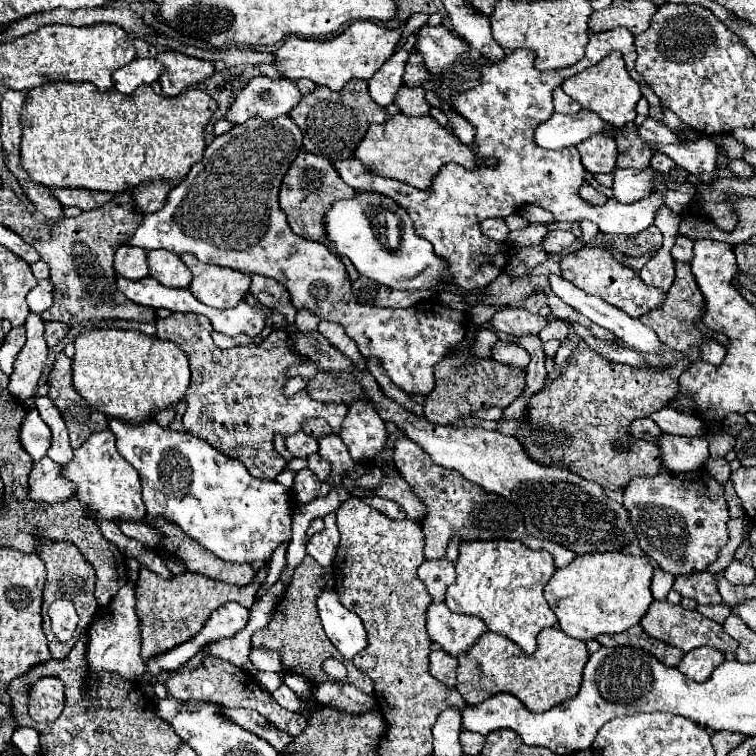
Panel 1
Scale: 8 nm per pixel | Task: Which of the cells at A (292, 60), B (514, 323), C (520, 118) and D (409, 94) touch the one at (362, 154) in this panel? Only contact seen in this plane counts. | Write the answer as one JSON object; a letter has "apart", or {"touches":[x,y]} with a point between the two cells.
{"A":"apart","B":"apart","C":{"touches":[432,177]},"D":{"touches":[414,115]}}

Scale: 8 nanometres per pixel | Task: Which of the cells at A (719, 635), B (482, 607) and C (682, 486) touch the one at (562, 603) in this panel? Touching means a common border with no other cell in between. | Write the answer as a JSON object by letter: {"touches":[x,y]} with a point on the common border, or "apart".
{"A":{"touches":[645,612]},"B":{"touches":[546,599]},"C":{"touches":[650,560]}}

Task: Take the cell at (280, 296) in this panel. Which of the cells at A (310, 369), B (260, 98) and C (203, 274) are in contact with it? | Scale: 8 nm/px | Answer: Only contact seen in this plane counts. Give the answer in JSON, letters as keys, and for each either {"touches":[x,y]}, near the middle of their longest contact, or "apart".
{"A":"apart","B":{"touches":[282,286]},"C":{"touches":[249,283]}}

